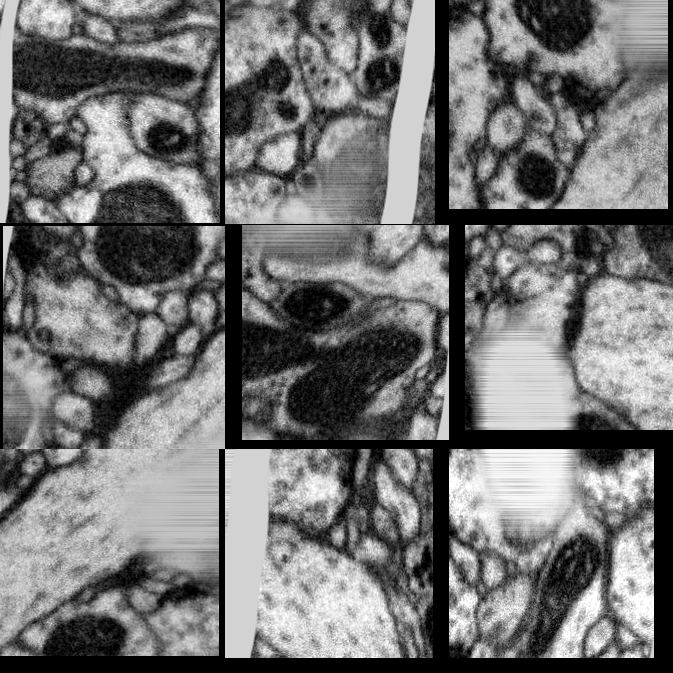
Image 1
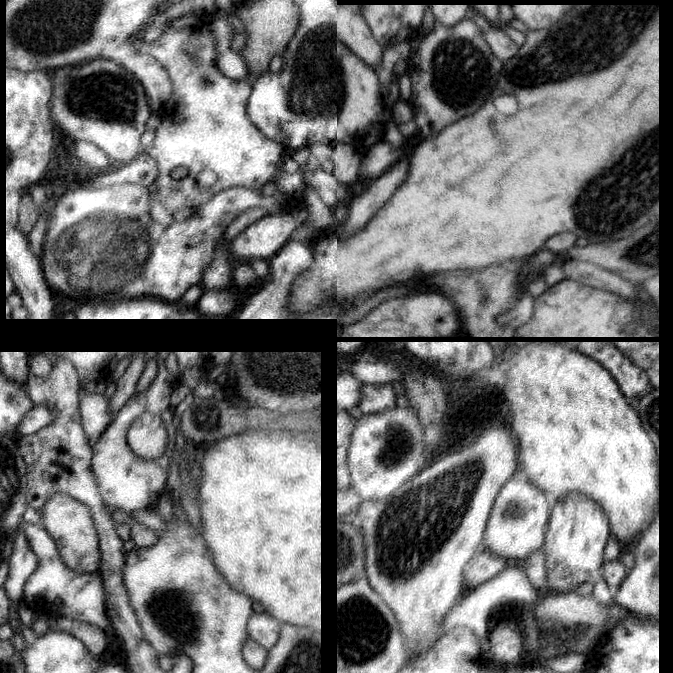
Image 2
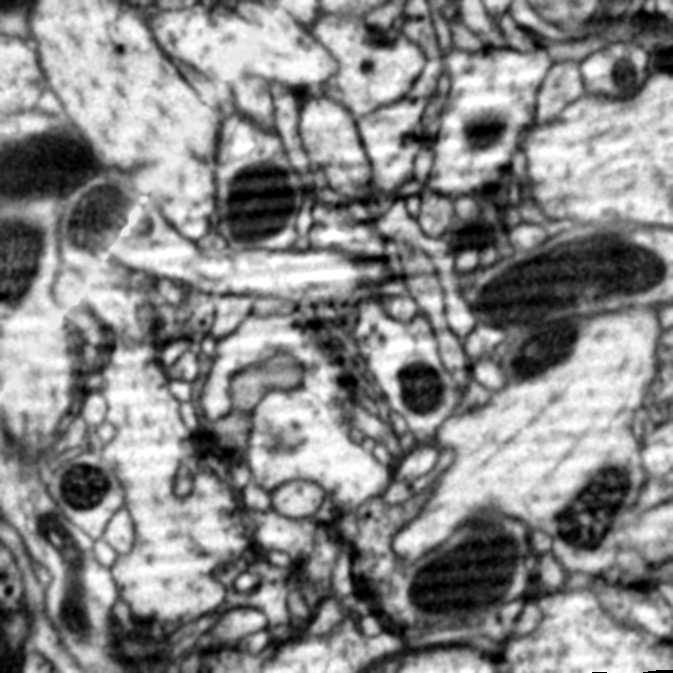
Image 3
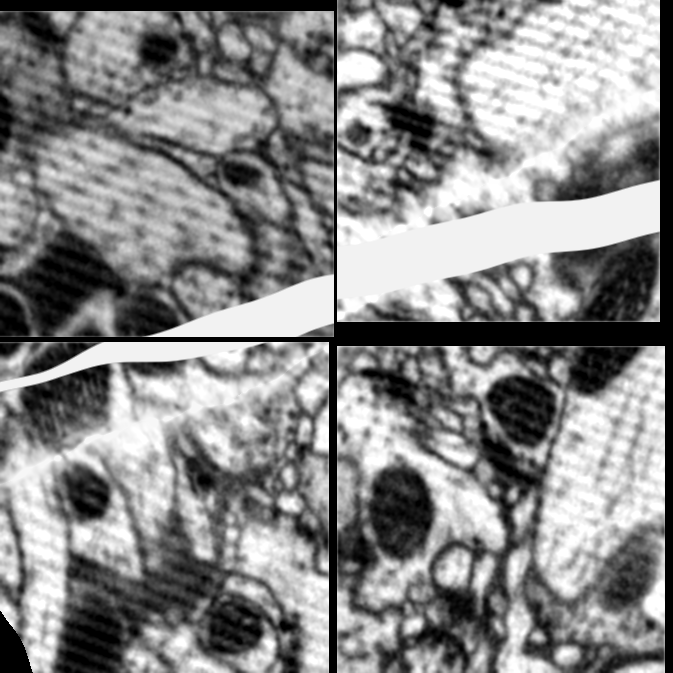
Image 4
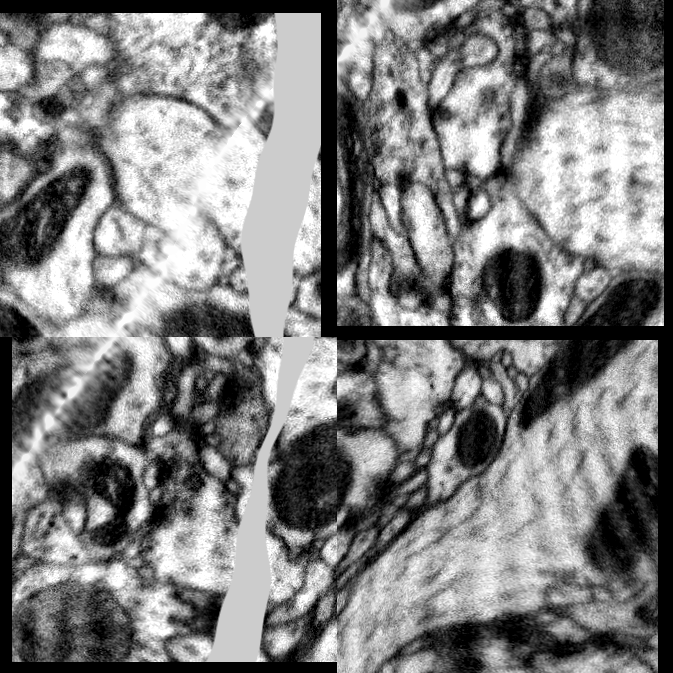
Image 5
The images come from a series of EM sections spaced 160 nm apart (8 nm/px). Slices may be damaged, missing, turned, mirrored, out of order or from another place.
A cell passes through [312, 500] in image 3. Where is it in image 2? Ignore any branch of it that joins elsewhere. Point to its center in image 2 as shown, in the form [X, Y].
[342, 163]

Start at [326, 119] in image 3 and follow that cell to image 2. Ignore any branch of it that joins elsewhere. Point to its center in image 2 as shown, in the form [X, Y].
[68, 520]

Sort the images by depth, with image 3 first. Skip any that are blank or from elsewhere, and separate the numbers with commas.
3, 4, 2, 5, 1

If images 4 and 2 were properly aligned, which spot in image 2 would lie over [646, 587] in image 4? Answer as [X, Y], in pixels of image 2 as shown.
[505, 279]

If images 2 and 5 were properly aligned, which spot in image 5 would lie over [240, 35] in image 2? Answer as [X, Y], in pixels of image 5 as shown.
[228, 436]

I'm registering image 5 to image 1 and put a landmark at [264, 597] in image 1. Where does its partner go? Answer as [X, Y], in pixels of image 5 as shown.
[143, 182]

